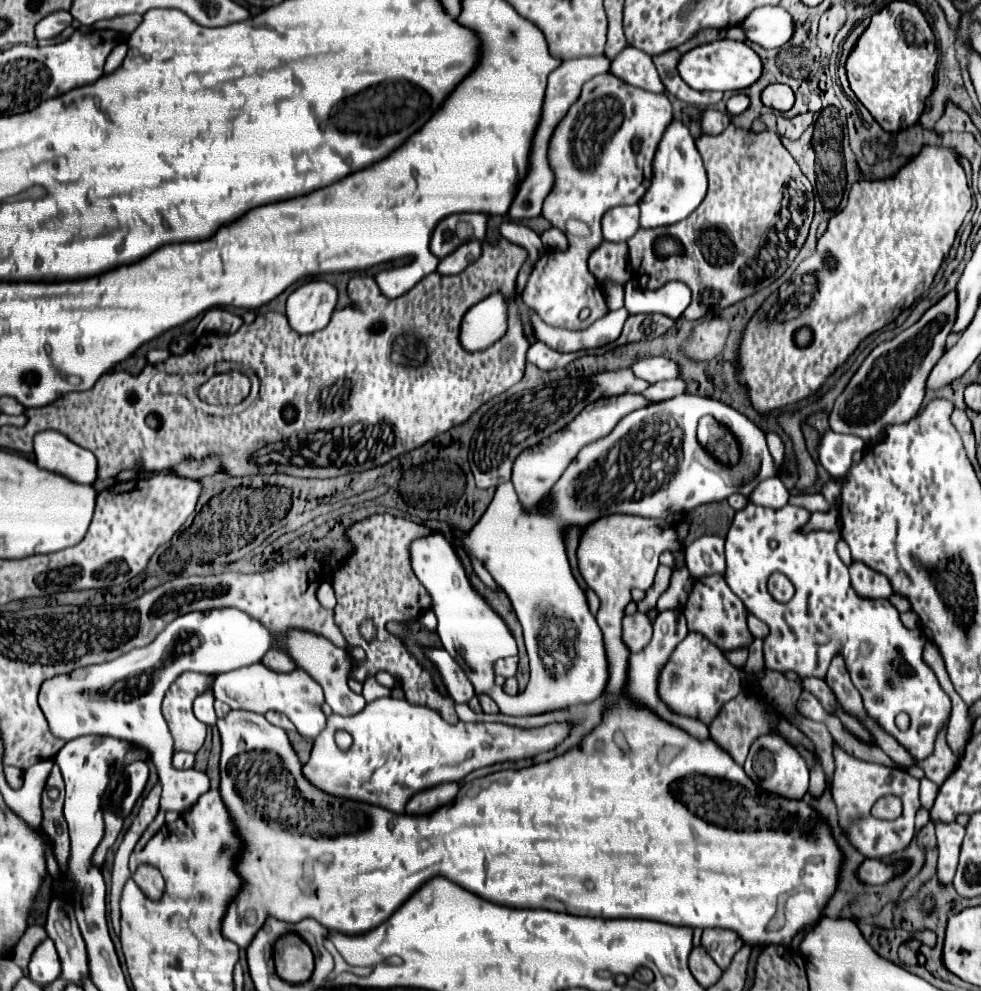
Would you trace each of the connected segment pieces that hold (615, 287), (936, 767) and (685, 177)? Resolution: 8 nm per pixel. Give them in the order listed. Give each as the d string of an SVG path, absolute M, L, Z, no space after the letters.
M605 280L605 282L603 282L603 288L605 288L607 308L609 308L609 310L623 308L623 284L617 284L617 282L611 282L611 280Z
M941 732L935 742L935 752L921 762L921 768L925 770L925 776L931 782L935 782L937 788L941 788L947 776L951 776L951 772L955 770L955 764L957 764L957 756L949 750L945 742L945 732Z
M673 122L665 130L653 160L653 180L639 204L641 208L639 228L649 230L677 224L685 220L689 214L693 214L705 196L707 196L707 172L695 146L695 140L683 124Z

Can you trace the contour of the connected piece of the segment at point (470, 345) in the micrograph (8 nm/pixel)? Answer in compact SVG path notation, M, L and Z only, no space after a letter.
M491 294L465 314L461 344L465 350L485 350L507 330L507 304L501 294Z

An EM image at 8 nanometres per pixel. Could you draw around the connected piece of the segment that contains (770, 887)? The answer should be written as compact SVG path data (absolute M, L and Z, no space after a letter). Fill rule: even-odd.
M607 516L607 518L601 518L585 528L581 542L579 542L579 550L577 550L577 560L579 560L581 576L585 578L589 588L601 600L601 606L597 612L597 624L603 632L605 652L607 652L607 660L609 660L609 682L603 690L605 708L603 708L601 724L595 726L577 746L569 748L565 754L555 756L549 762L541 762L541 764L521 768L521 770L501 770L501 772L489 774L485 778L477 778L469 784L463 784L457 800L451 806L443 806L429 816L409 816L409 814L397 816L397 814L393 814L385 808L379 808L379 806L369 806L363 802L361 804L347 802L347 812L351 812L351 816L347 816L347 820L351 820L351 824L347 824L347 832L339 832L339 836L303 836L303 832L295 832L295 828L283 828L283 824L271 824L271 820L263 820L263 804L259 804L259 800L263 800L263 792L267 792L267 784L275 784L275 780L279 780L279 772L287 772L287 778L303 778L301 776L301 762L297 760L297 756L287 740L287 734L285 734L285 731L296 731L296 728L294 724L289 722L287 716L277 714L277 712L267 714L267 720L271 724L265 720L265 716L259 716L253 712L247 712L247 720L237 720L237 766L229 766L229 780L221 780L219 790L221 790L223 802L227 804L231 816L239 828L239 834L243 836L243 842L245 842L245 850L239 856L239 866L237 866L237 870L241 872L241 876L245 880L245 888L235 898L235 902L231 902L231 906L227 910L227 916L223 920L223 936L227 936L231 942L235 942L239 948L245 950L269 914L275 916L277 920L291 922L291 924L301 922L303 918L315 918L325 928L337 930L341 934L351 934L351 936L365 934L365 932L377 928L381 922L385 922L421 884L425 884L433 876L447 876L449 880L455 880L455 884L465 886L467 890L475 892L477 896L487 898L489 902L495 902L501 906L543 908L543 910L565 912L565 914L573 914L573 916L645 918L645 920L657 920L657 922L665 922L665 924L673 924L673 926L689 926L689 928L703 928L703 930L705 928L725 928L725 930L737 932L739 938L743 940L743 944L751 946L751 948L769 946L769 944L789 946L799 932L805 932L807 928L815 926L821 920L825 906L835 896L835 890L839 886L839 872L841 872L841 866L845 862L845 854L841 852L839 844L835 842L835 836L831 834L831 826L825 820L819 822L819 812L813 806L809 806L805 800L789 800L789 798L777 796L777 794L767 792L767 790L763 790L763 796L761 796L761 788L749 776L745 776L743 766L735 764L735 760L731 760L731 756L727 756L727 752L723 752L723 748L719 748L711 738L695 740L695 736L691 736L689 732L675 728L675 724L667 724L667 720L659 720L659 716L649 712L649 708L645 704L639 704L637 700L631 700L625 694L627 658L631 656L631 650L623 644L623 632L621 632L625 606L631 602L633 588L641 588L641 590L649 588L645 600L637 602L637 606L639 606L639 612L647 612L647 610L655 608L657 598L669 588L669 582L671 582L671 568L659 566L659 554L663 550L667 550L667 548L671 550L675 546L679 546L675 540L675 528L669 526L665 520L647 520L647 518L639 518L639 516ZM255 752L269 754L269 756L257 758L257 756L253 756ZM691 780L699 780L699 786L701 786L701 804L697 806L697 810L691 810L689 800L683 800L683 794L689 794L689 792L685 792L685 786L695 784ZM587 880L593 882L593 888L585 886ZM775 920L785 920L783 928L773 930Z

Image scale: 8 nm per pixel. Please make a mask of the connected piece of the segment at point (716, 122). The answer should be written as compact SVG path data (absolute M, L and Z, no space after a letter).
M705 108L701 116L701 134L719 134L729 122L731 120L727 114L717 112L713 108Z

